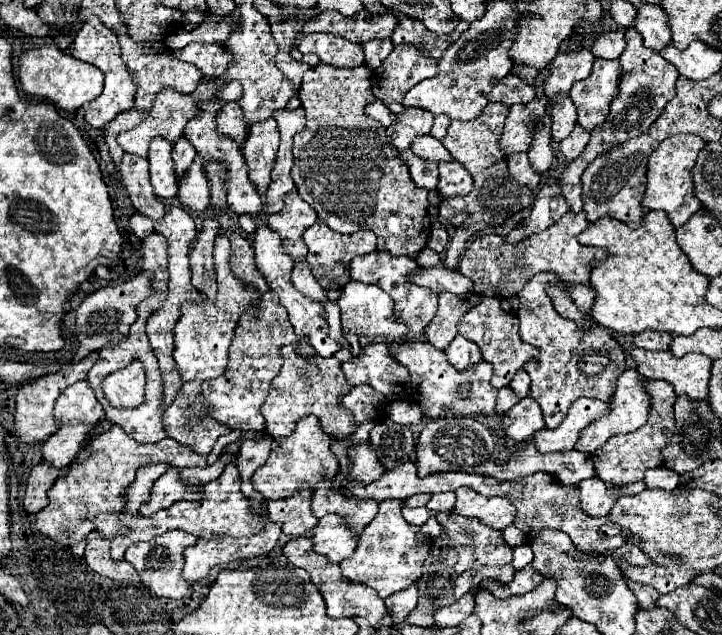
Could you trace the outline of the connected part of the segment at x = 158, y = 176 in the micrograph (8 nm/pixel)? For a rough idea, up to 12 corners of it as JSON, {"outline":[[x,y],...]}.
{"outline":[[159,137],[149,147],[151,183],[157,197],[177,193],[173,143]]}

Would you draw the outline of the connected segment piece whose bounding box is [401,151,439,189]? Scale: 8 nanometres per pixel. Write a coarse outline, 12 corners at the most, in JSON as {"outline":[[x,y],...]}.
{"outline":[[401,151],[417,187],[435,189],[439,179],[437,163],[417,159]]}

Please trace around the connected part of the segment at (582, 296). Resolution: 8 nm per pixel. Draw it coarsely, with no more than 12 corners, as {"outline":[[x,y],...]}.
{"outline":[[585,287],[569,289],[569,295],[591,311],[595,291]]}

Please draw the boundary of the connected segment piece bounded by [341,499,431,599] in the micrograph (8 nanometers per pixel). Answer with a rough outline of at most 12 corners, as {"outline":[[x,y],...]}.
{"outline":[[399,499],[379,503],[347,581],[379,597],[421,577],[431,541],[401,515]]}

